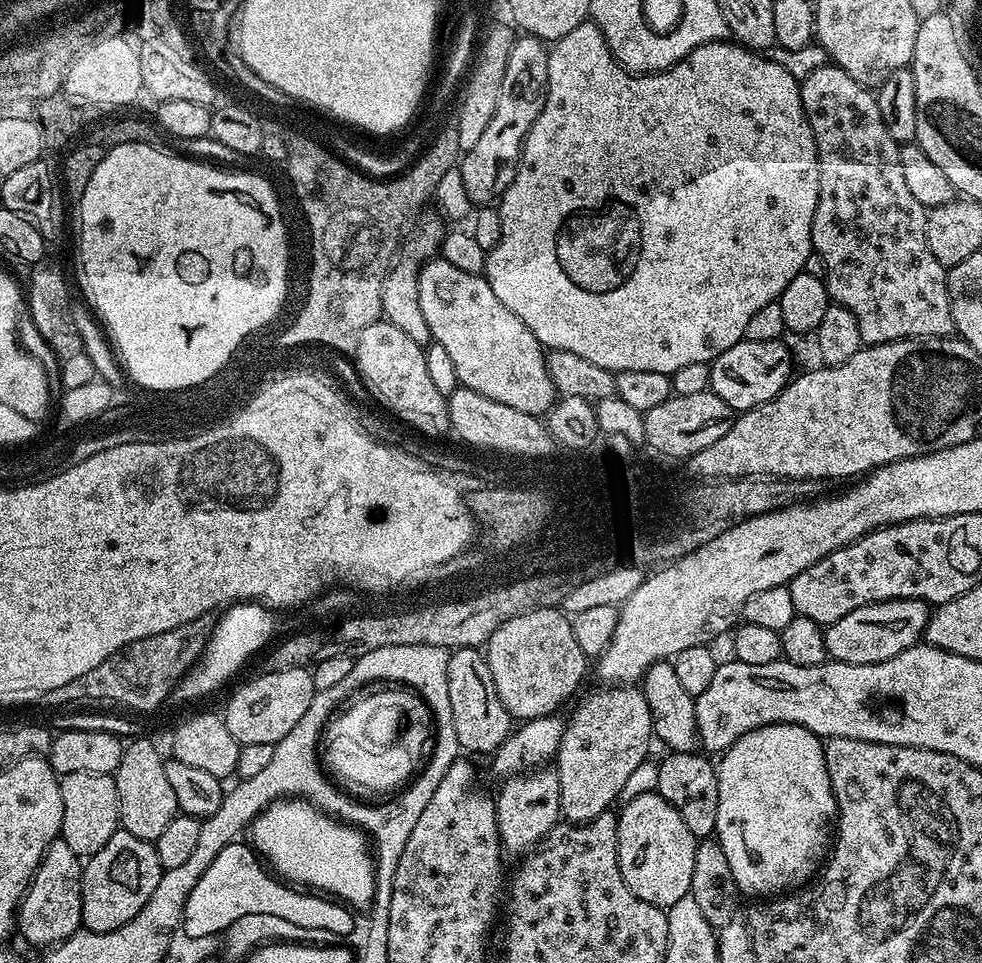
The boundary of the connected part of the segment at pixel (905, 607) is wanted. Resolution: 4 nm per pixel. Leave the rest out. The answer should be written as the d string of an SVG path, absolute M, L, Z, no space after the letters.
M883 600L858 606L858 610L850 610L850 614L824 628L824 645L829 657L838 662L886 662L886 658L894 658L894 654L902 654L902 650L921 643L929 617L929 605L923 600Z

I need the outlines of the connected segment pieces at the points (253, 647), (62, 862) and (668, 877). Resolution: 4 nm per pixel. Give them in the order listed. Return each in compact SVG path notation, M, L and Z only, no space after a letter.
M239 601L229 605L217 619L215 629L199 661L172 692L171 701L184 704L188 700L204 698L222 687L264 644L268 643L276 628L277 616L267 605L257 601Z
M63 838L50 842L46 854L40 859L28 888L20 900L18 932L24 935L28 944L55 946L82 928L82 871L81 857L66 846Z
M655 791L638 794L623 805L625 807L616 816L616 833L618 834L618 866L626 886L642 902L650 902L662 909L673 908L691 893L692 875L694 874L694 854L698 838L690 834L686 822L682 822L678 810L666 802Z

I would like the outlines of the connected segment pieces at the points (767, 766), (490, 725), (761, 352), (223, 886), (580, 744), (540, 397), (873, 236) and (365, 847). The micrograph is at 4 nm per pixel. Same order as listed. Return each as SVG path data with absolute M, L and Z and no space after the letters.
M767 724L742 734L742 738L735 740L728 747L727 752L719 757L718 764L719 767L716 769L716 777L718 778L718 822L716 823L714 839L719 842L723 852L726 853L726 862L730 862L734 882L740 887L741 893L748 895L749 892L752 896L760 896L756 898L772 898L777 894L784 894L789 890L796 890L807 885L817 875L818 869L825 863L826 857L829 855L830 845L834 840L834 821L837 817L836 795L833 794L830 786L830 774L826 770L821 737L815 736L813 732L797 724Z
M458 648L449 655L446 686L450 693L454 734L458 734L461 749L465 753L495 753L502 746L502 742L506 742L506 738L512 735L514 721L506 706L502 706L498 690L494 690L494 678L490 678L490 666L480 648Z
M742 339L730 346L730 350L722 350L722 354L711 361L709 389L718 394L718 398L722 398L722 402L726 402L726 406L730 406L736 414L770 402L794 375L792 352L784 343L783 339L770 342Z
M237 842L223 848L192 890L194 896L188 904L188 928L192 933L212 932L245 912L271 912L308 927L348 932L349 925L354 921L351 911L320 904L319 900L304 900L302 896L292 896L292 892L276 888L276 884L261 875L260 861L247 843Z
M600 686L597 692L592 692L576 709L572 712L572 717L567 717L564 725L564 733L560 739L560 748L556 751L554 757L554 767L558 774L558 790L560 791L560 815L567 823L575 824L589 824L592 820L597 820L603 812L609 811L613 806L612 803L621 799L621 792L626 783L626 778L642 766L644 761L649 759L648 747L654 744L654 737L652 734L652 719L650 718L650 706L646 706L646 698L643 691L636 686Z
M433 258L420 270L418 302L422 302L433 341L446 346L463 387L531 416L543 417L550 411L558 393L548 372L546 349L514 310L506 310L498 302L498 294L490 290L483 275L466 273L444 259Z
M831 62L801 80L800 93L818 150L820 185L812 223L812 247L824 263L829 297L854 314L858 334L865 345L953 335L948 268L934 258L930 242L926 242L928 212L906 186L900 161L901 145L890 138L890 130L882 122L877 93Z
M285 798L275 800L271 806L255 822L250 829L250 844L260 856L267 854L288 872L288 876L296 876L300 880L309 880L311 884L324 884L324 888L336 888L346 894L348 900L364 902L366 898L373 898L376 894L376 866L373 853L370 851L370 841L359 828L351 823L340 824L339 819L333 818L327 812L309 804L307 800L299 798Z

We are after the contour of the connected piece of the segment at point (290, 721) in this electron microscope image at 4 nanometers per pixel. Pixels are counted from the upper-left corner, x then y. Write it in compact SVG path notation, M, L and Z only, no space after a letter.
M281 668L267 670L261 676L248 680L228 700L222 710L225 726L237 742L246 744L276 744L306 714L316 693L312 673L308 668Z

